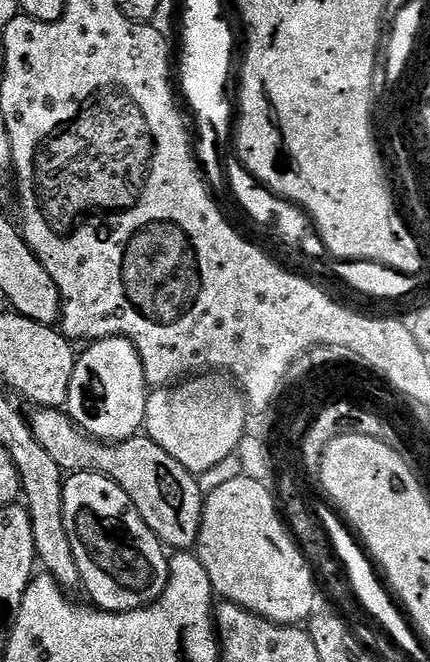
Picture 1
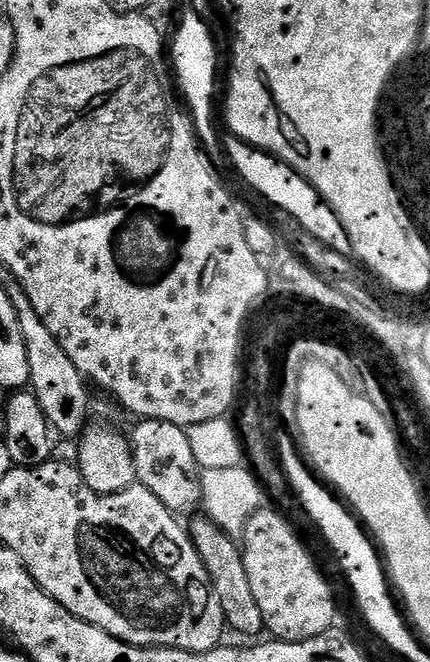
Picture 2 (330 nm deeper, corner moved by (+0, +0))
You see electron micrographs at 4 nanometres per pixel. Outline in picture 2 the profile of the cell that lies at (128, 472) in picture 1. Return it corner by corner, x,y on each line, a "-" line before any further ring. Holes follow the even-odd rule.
200,514
196,518
197,520
190,524
190,535
198,554
204,560
206,574
210,574
214,594
218,594
218,602
222,602
225,625
231,631
233,628
240,636
256,636
259,632
263,633
265,627
262,622
262,609
254,599
254,593
250,587
250,577
246,575
241,545
228,537
206,515

